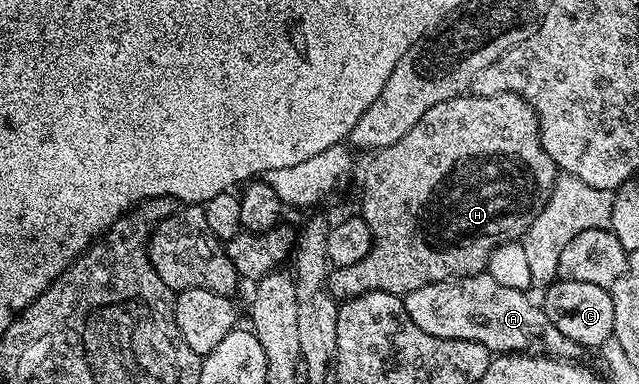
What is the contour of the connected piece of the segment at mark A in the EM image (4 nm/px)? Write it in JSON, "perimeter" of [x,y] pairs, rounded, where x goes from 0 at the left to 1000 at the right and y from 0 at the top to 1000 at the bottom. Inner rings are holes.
{"perimeter":[[[765,711],[737,714],[731,724],[701,724],[696,734],[679,734],[662,745],[657,755],[640,760],[631,776],[631,799],[640,813],[643,831],[651,839],[662,865],[671,865],[685,880],[720,880],[740,885],[746,896],[759,896],[776,924],[800,927],[808,917],[848,917],[870,938],[894,938],[900,919],[908,919],[909,904],[890,885],[890,875],[878,875],[859,833],[856,810],[842,784],[837,786],[825,768],[823,753],[811,745],[778,740]]]}

